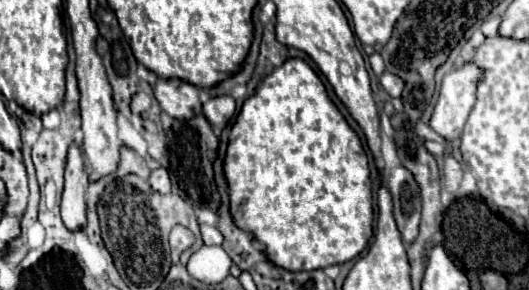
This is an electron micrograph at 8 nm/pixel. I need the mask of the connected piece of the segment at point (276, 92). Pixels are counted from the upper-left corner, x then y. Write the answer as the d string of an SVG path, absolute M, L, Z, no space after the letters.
M288 59L284 65L280 65L272 75L264 77L258 91L244 103L242 111L236 117L236 123L230 131L230 145L226 151L226 179L230 187L230 211L234 223L252 233L260 243L266 245L266 255L272 263L288 269L288 271L314 271L324 269L328 265L346 263L354 257L358 257L372 237L372 223L374 223L374 207L372 207L372 179L370 179L370 167L368 167L368 155L362 147L362 141L358 133L348 125L344 115L338 111L334 101L328 97L326 87L318 73L304 61L304 59Z

